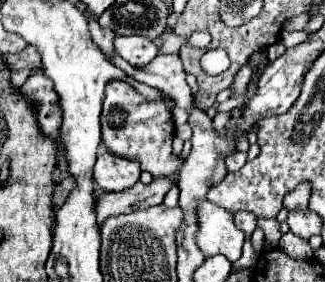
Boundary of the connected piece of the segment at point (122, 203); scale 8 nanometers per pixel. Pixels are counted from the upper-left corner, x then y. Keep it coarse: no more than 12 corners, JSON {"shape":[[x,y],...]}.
{"shape":[[157,178],[95,198],[97,224],[119,214],[151,208],[175,182]]}

